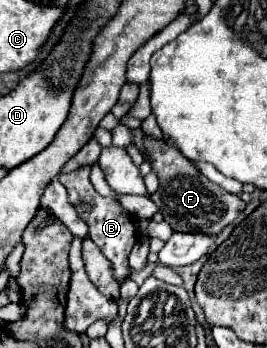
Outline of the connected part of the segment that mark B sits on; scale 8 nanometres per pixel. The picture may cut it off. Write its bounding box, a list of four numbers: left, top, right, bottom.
[59,167,137,285]

